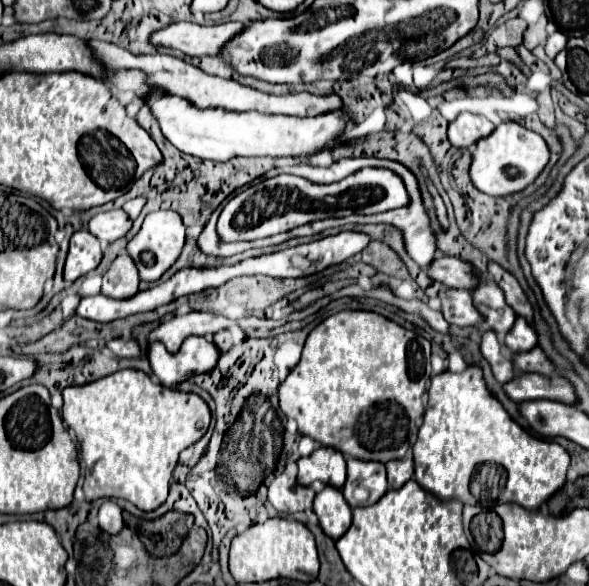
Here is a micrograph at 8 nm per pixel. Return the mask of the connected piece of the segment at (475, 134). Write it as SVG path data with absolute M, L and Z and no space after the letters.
M460 113L448 125L448 135L450 135L450 143L454 147L472 147L474 141L488 137L488 133L492 133L492 129L494 129L494 125L486 117L474 115L474 113Z

